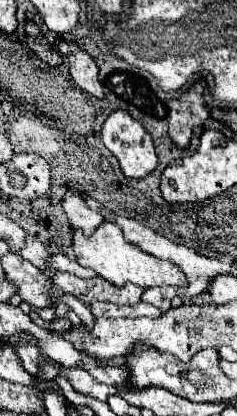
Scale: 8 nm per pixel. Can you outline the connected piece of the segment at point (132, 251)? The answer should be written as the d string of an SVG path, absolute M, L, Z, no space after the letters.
M103 222L93 236L85 236L81 230L73 230L73 250L77 256L77 262L81 266L93 268L101 278L115 286L123 286L125 282L133 282L137 286L149 288L149 286L185 286L185 274L179 266L175 266L169 260L159 260L147 252L143 252L137 244L131 244L121 228L115 222Z

